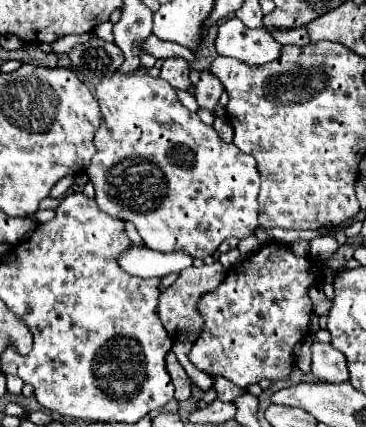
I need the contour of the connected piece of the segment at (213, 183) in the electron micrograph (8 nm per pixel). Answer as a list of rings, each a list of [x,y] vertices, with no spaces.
[[[141,53],[141,67],[135,75],[113,73],[97,85],[97,101],[103,121],[95,131],[97,153],[91,159],[87,175],[95,185],[95,199],[99,207],[121,219],[135,223],[141,239],[149,249],[171,253],[185,251],[193,259],[205,259],[217,251],[221,241],[229,237],[243,239],[255,231],[257,223],[257,195],[259,171],[251,155],[227,145],[219,139],[213,127],[205,125],[195,113],[181,105],[175,89],[163,79],[149,77],[145,69],[155,65],[155,57]]]

